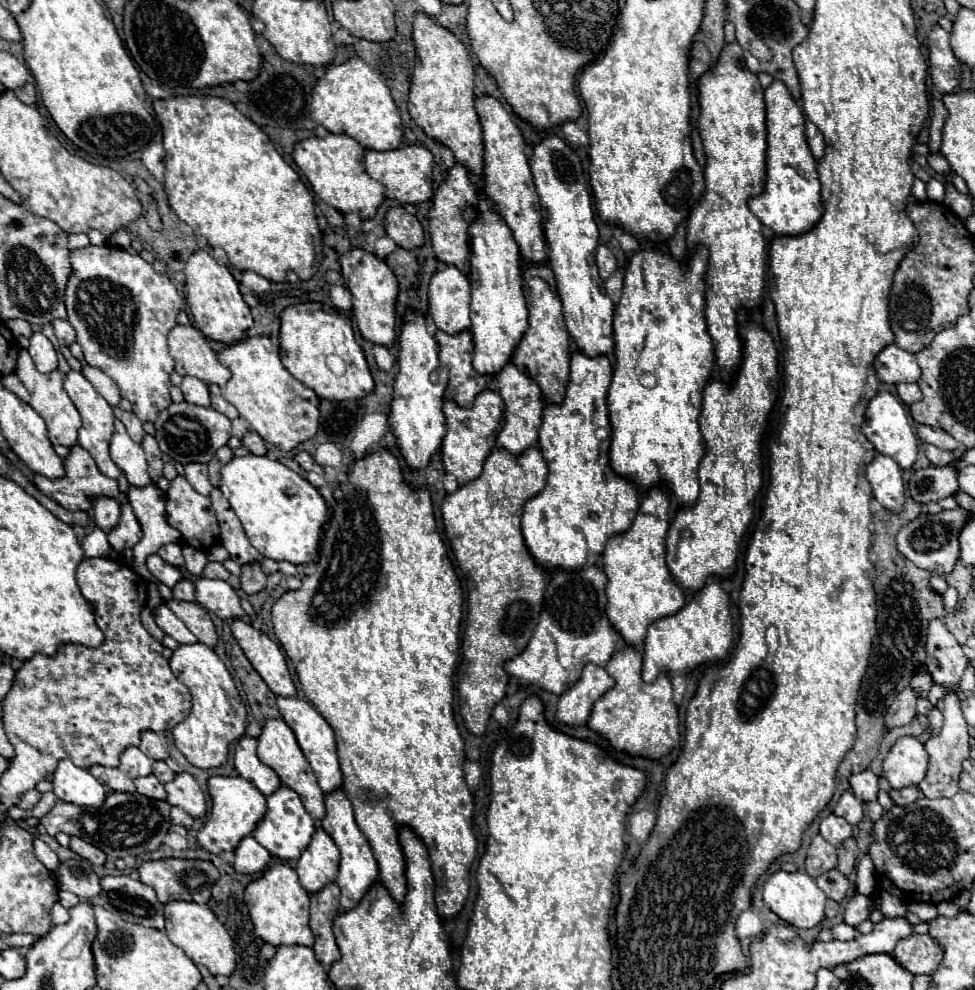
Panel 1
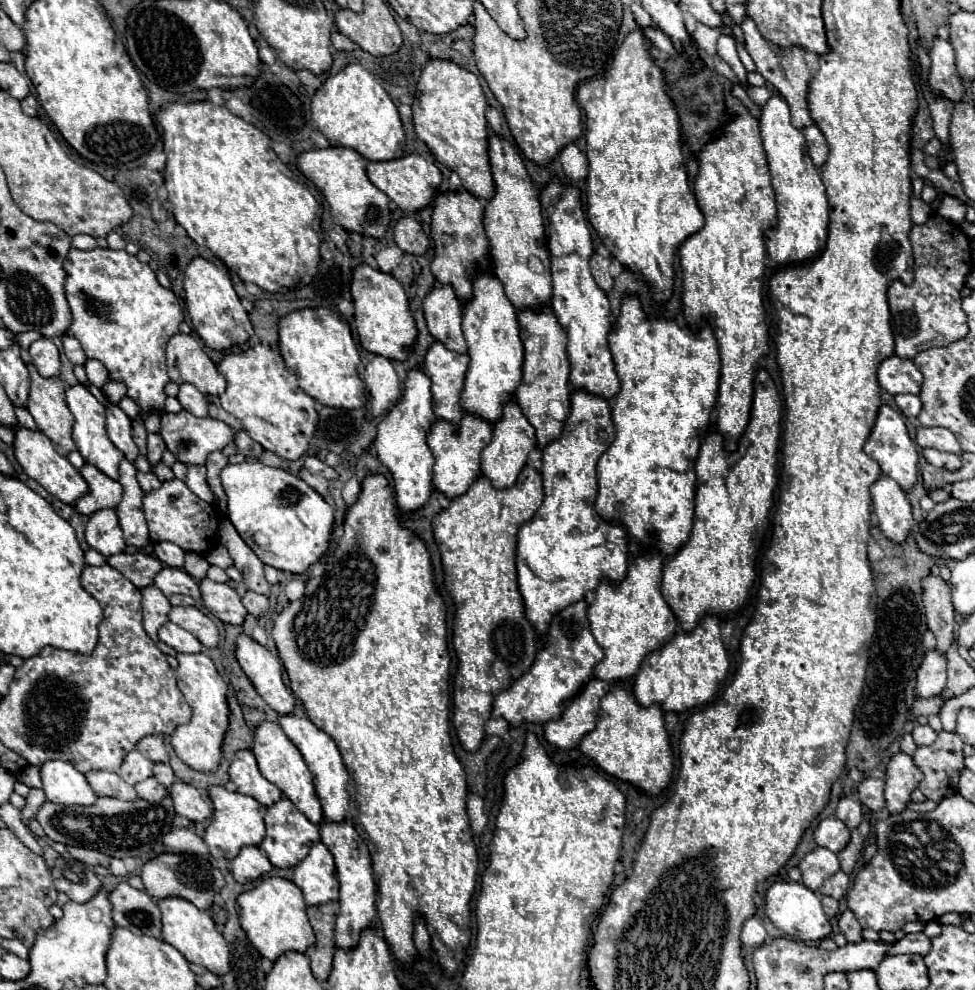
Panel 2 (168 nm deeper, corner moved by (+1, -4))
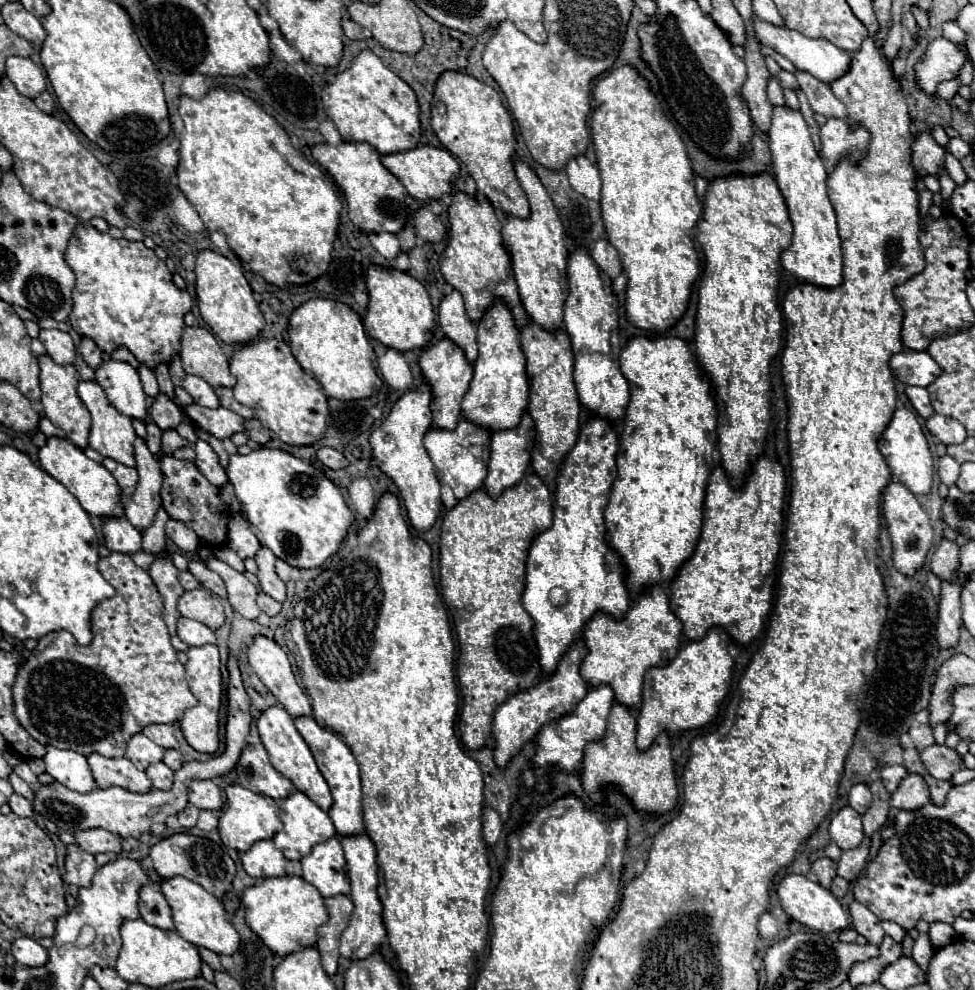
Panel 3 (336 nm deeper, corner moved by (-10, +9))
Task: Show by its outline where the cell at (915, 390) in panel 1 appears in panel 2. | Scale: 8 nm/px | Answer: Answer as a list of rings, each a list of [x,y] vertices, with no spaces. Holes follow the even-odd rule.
[[[896,394],[896,404],[908,418],[916,418],[922,408],[922,402],[916,394]]]

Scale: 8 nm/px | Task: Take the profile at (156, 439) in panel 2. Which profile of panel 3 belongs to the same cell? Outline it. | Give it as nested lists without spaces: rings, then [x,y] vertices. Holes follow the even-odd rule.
[[[159,393],[155,397],[155,403],[151,405],[151,417],[161,431],[173,429],[183,421],[183,413],[179,405],[173,399],[169,399],[165,393]]]

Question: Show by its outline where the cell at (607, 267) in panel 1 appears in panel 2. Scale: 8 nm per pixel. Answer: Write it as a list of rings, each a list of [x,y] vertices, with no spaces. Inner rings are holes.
[[[594,254],[592,260],[590,260],[590,268],[592,268],[592,276],[594,276],[596,284],[598,284],[604,292],[610,292],[610,290],[612,290],[612,284],[614,284],[614,280],[612,280],[612,276],[610,276],[610,272],[608,272],[608,268],[610,268],[610,258],[604,258],[604,256],[600,256],[600,254]]]

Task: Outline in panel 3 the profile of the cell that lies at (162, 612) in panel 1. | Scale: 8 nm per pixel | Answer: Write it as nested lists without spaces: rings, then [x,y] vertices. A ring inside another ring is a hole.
[[[179,617],[177,621],[177,635],[189,647],[201,647],[207,643],[215,643],[215,633],[207,625],[193,621],[193,619],[185,619],[185,617]]]

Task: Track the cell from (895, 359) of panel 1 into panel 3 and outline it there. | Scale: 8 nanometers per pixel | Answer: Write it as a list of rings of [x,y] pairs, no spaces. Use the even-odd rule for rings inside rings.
[[[901,351],[891,357],[889,367],[901,383],[917,387],[927,387],[941,375],[941,367],[927,351]]]

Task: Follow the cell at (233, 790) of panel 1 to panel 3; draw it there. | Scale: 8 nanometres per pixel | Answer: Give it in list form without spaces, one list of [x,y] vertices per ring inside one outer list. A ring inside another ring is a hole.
[[[229,785],[225,789],[225,809],[219,819],[219,833],[224,845],[237,849],[237,851],[247,851],[253,843],[261,839],[271,839],[275,833],[281,831],[281,819],[279,819],[279,807],[271,797],[257,795],[241,785]]]

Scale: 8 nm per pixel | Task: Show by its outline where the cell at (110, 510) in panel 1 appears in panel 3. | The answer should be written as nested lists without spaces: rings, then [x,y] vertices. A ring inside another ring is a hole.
[[[125,517],[105,519],[103,535],[107,549],[113,553],[133,555],[141,551],[141,533]]]

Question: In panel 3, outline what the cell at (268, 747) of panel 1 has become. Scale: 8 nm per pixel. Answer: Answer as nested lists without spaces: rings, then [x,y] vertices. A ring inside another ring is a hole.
[[[269,707],[267,711],[261,713],[261,717],[257,719],[257,729],[259,729],[259,737],[269,753],[269,761],[271,765],[283,775],[287,777],[295,789],[299,789],[301,793],[305,793],[311,801],[315,801],[321,809],[329,809],[333,803],[331,791],[323,779],[323,775],[317,769],[317,763],[307,747],[307,743],[303,741],[303,737],[299,735],[299,731],[293,725],[293,717],[283,709],[283,707]]]

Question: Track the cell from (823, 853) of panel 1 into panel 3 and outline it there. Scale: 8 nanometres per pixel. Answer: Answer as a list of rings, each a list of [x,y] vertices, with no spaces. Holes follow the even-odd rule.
[[[823,857],[823,859],[817,859],[817,861],[811,865],[811,869],[813,869],[813,873],[817,875],[817,881],[819,881],[821,885],[825,885],[825,889],[829,889],[829,887],[831,887],[831,881],[833,881],[833,877],[835,877],[835,871],[837,871],[837,863],[831,861],[831,859],[827,859],[827,857]]]

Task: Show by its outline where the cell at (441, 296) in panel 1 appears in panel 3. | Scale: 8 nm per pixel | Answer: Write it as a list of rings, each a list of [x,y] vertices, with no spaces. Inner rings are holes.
[[[453,291],[447,295],[439,305],[439,325],[447,339],[451,339],[455,345],[459,345],[467,357],[469,363],[477,359],[477,341],[475,323],[467,317],[463,307],[463,297],[459,291]]]

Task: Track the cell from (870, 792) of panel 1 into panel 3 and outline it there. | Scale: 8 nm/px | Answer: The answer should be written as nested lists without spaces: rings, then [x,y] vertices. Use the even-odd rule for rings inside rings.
[[[889,765],[889,767],[883,767],[881,771],[881,779],[887,787],[887,791],[895,791],[899,787],[899,783],[909,775],[909,771],[903,767],[903,765]]]

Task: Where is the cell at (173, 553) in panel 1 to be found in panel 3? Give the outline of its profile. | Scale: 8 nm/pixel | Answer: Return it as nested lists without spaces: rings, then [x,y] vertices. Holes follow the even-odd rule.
[[[169,519],[167,527],[165,527],[165,533],[167,533],[167,539],[171,539],[181,551],[195,553],[195,549],[199,547],[199,537],[183,521]]]

